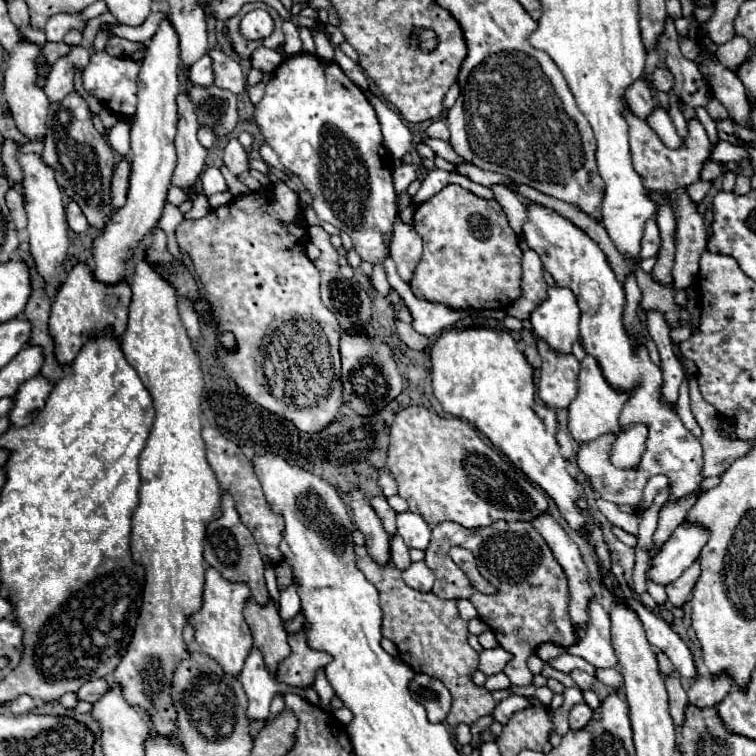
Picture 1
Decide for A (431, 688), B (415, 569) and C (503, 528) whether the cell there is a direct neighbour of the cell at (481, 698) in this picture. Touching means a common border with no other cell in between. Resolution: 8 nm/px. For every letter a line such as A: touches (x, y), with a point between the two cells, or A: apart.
A: touches (444, 685)
B: touches (411, 586)
C: touches (442, 597)

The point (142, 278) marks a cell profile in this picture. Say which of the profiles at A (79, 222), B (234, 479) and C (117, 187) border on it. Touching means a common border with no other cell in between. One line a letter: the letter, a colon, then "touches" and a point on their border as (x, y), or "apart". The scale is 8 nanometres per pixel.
A: apart
B: touches (207, 459)
C: apart

